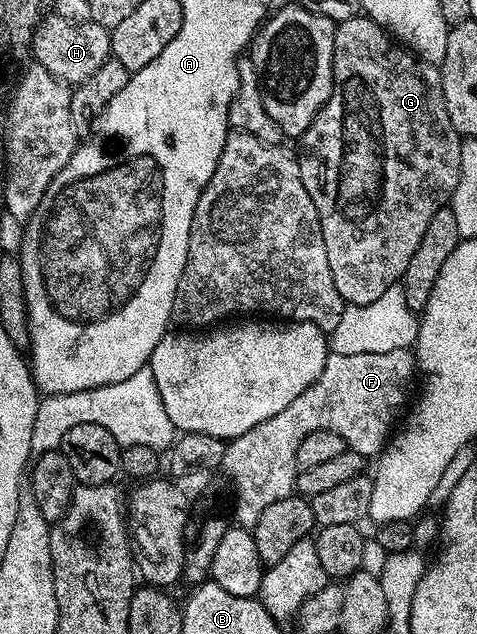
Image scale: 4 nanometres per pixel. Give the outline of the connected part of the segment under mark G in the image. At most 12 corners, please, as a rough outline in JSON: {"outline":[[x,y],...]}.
{"outline":[[368,17],[300,176],[346,306],[401,283],[453,198],[439,67]]}

